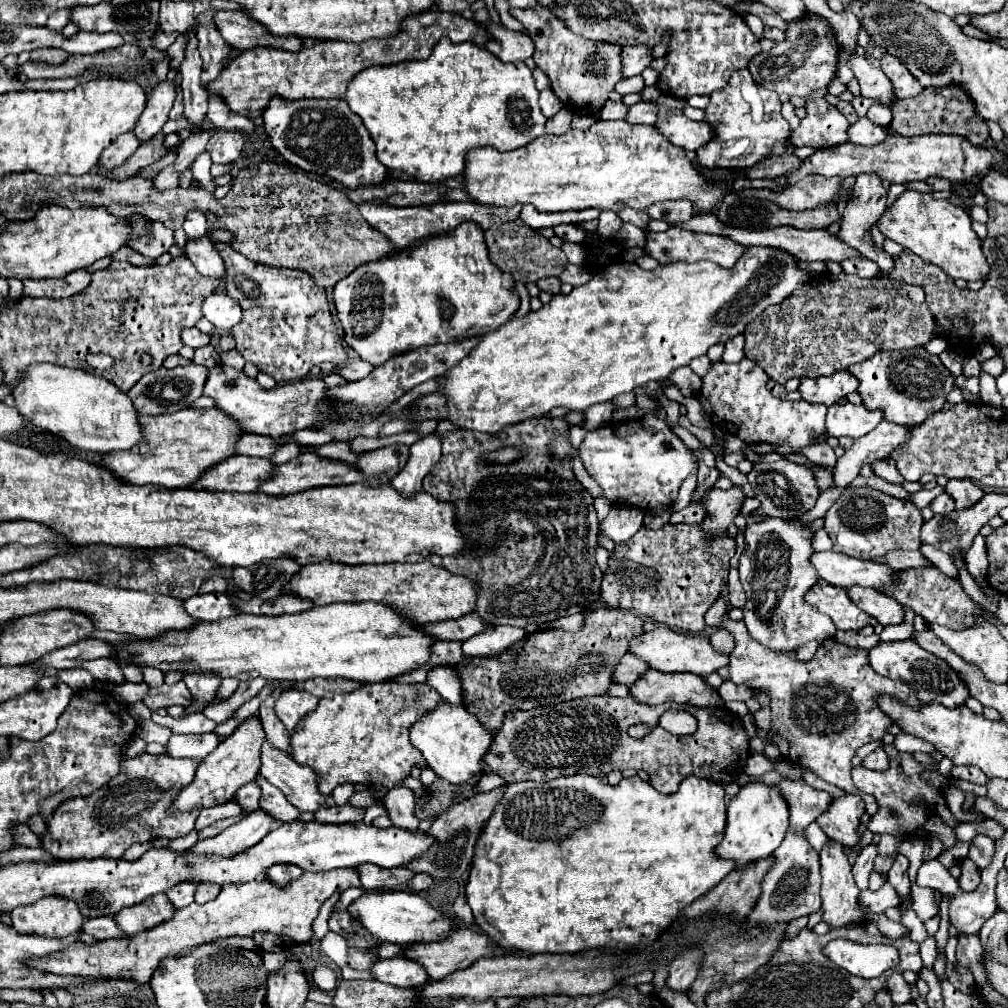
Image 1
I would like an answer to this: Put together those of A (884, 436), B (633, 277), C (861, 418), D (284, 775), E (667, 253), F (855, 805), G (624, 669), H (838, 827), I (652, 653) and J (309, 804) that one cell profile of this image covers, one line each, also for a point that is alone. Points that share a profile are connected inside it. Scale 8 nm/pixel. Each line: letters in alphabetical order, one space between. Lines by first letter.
A
B
C
D J
E
F H
G
I

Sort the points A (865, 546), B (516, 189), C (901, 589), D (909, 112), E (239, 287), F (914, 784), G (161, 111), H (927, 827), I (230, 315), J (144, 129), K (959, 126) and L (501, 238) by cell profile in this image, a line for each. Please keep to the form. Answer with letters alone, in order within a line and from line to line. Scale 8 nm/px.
A
B
C
D K
E
F H
G J
I
L

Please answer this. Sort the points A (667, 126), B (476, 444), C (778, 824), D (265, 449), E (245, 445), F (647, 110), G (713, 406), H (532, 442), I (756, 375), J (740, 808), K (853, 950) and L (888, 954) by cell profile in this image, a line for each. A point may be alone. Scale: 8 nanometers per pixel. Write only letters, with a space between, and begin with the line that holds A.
A
B H
C J
D E
F
G I
K L

